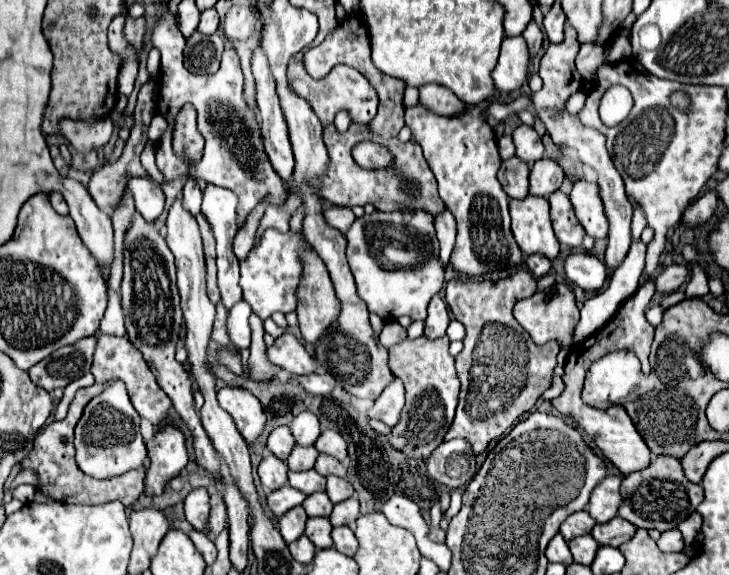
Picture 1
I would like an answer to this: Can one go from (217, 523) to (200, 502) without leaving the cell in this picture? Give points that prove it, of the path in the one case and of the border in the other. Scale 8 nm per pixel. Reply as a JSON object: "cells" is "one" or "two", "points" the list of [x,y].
{"cells":"two","points":[[211,492],[211,512],[208,526],[209,531],[213,534],[214,538]]}

